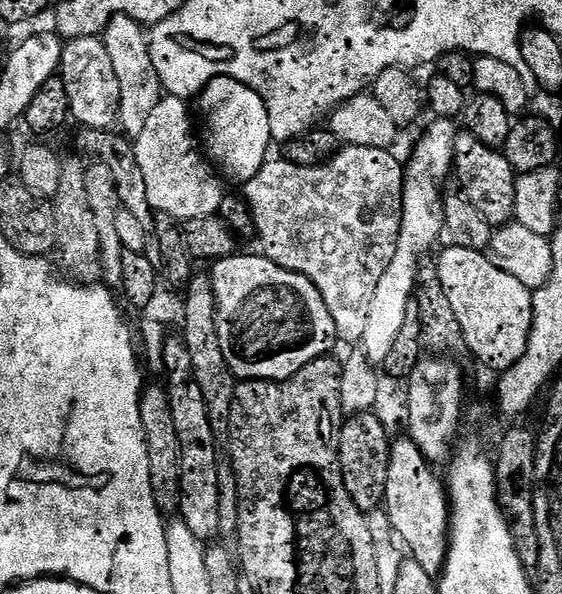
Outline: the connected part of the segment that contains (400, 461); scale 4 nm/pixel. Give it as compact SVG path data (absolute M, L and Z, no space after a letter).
M412 437L396 438L391 443L386 508L392 516L392 524L412 549L411 561L422 564L427 570L440 572L448 565L450 553L450 499L436 470Z

